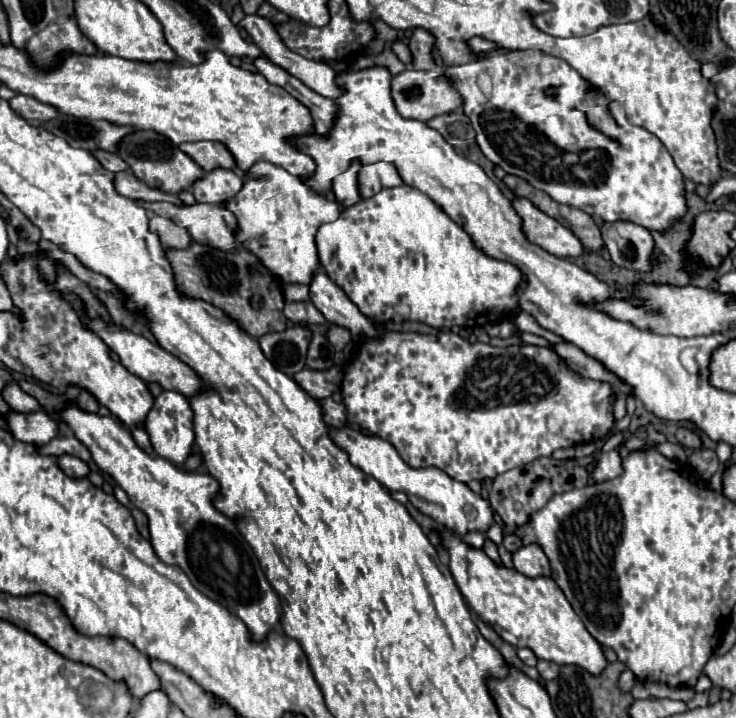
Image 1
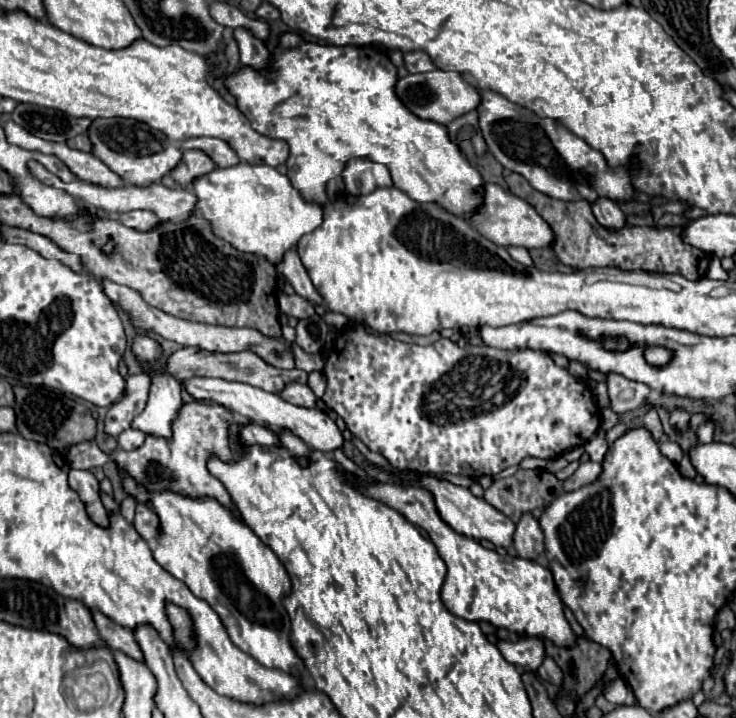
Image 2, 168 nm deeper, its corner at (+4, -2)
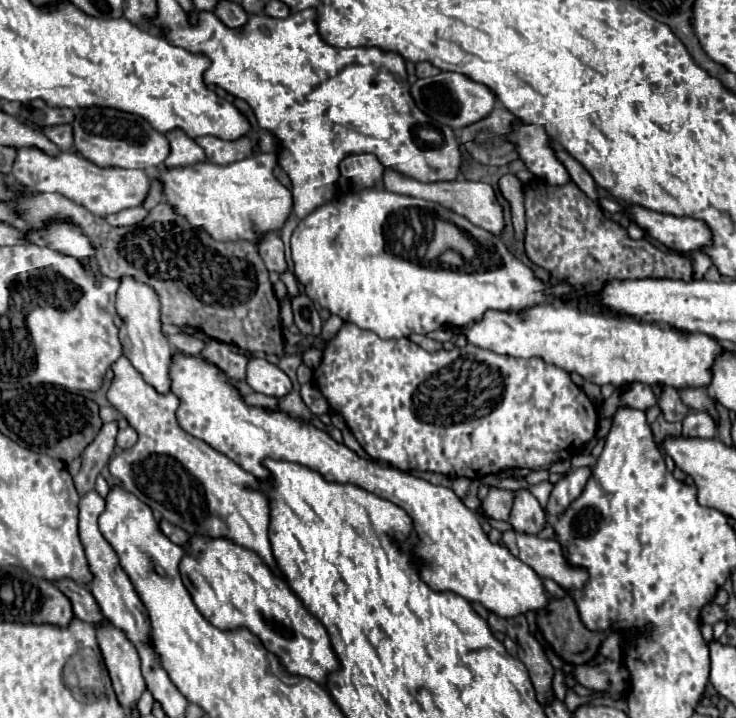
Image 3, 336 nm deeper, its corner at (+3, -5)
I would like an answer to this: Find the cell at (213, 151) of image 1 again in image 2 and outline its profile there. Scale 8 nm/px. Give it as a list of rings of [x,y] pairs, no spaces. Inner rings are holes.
[[[193,137],[193,139],[181,141],[181,149],[201,149],[215,161],[217,167],[231,167],[231,165],[239,163],[237,153],[223,139]]]

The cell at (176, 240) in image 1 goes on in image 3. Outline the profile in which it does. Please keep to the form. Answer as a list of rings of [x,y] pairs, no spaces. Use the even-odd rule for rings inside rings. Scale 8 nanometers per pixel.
[[[128,208],[118,214],[106,216],[106,222],[112,226],[134,226],[134,224],[142,222],[142,218],[146,218],[146,214],[148,214],[146,208]]]

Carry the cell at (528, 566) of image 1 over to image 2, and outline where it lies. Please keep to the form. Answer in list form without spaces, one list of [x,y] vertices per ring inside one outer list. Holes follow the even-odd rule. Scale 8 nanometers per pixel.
[[[531,513],[521,515],[513,541],[515,541],[513,545],[515,553],[523,559],[537,559],[545,551],[543,531],[539,527],[539,521]]]

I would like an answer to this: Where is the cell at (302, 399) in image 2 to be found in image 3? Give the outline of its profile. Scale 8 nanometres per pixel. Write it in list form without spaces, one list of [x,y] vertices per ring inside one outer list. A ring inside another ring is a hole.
[[[252,358],[246,370],[246,382],[260,394],[272,398],[284,398],[292,392],[290,378],[274,364],[266,362],[264,358]]]

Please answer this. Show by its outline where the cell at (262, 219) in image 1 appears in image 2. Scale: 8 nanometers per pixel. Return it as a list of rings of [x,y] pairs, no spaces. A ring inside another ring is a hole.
[[[245,161],[233,167],[215,167],[211,173],[195,177],[191,183],[191,191],[197,195],[195,209],[211,223],[211,229],[217,237],[233,243],[239,251],[249,251],[257,255],[265,255],[271,263],[281,261],[281,255],[297,245],[297,239],[313,227],[321,225],[321,205],[307,203],[301,193],[291,185],[287,175],[281,175],[275,167],[269,165],[249,165]]]

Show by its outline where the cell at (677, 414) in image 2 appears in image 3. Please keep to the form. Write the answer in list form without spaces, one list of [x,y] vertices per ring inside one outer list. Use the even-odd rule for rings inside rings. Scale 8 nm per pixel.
[[[670,386],[662,388],[662,396],[658,400],[658,406],[668,422],[682,422],[688,416],[688,406],[680,400],[678,390],[674,390]]]

